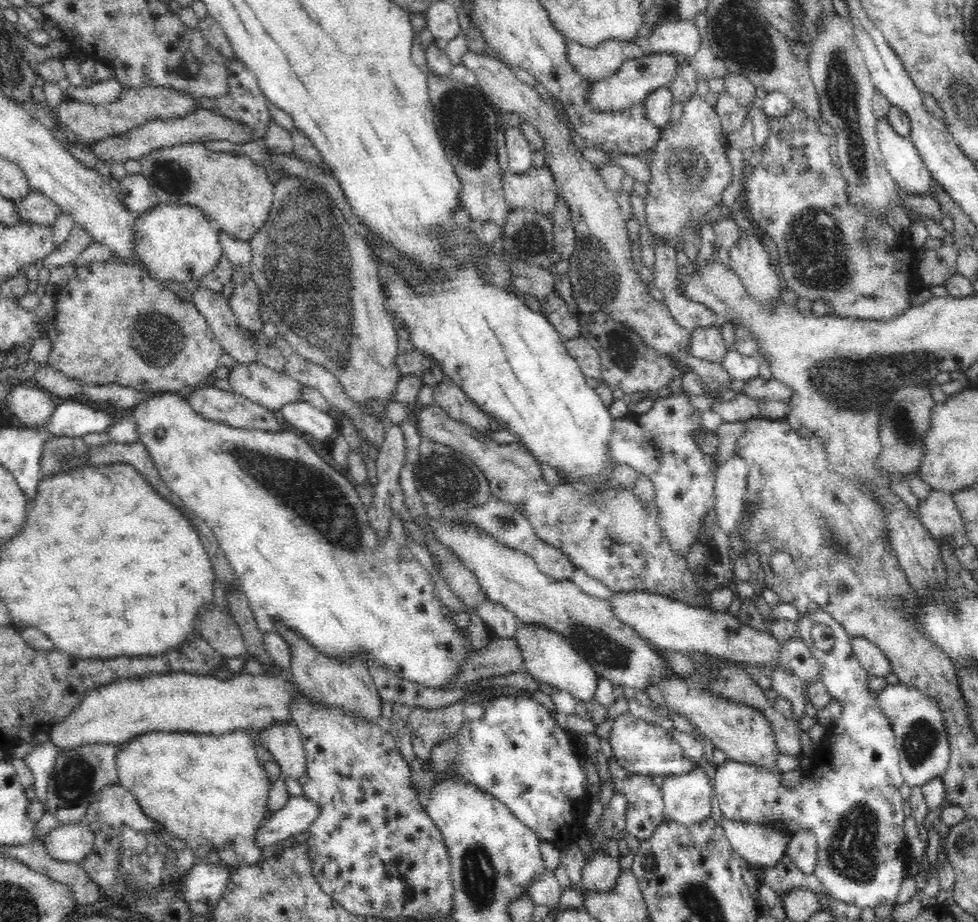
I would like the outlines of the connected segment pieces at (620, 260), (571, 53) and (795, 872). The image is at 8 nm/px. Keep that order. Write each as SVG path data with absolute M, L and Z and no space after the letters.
M468 51L462 56L462 66L472 70L477 77L478 90L481 91L487 100L498 112L508 112L512 114L518 112L520 117L525 118L525 122L531 124L539 135L543 138L543 152L547 167L555 179L556 188L560 198L567 204L571 212L571 223L575 230L575 247L568 258L569 278L572 288L572 296L575 299L580 313L604 312L616 322L624 323L632 331L636 331L644 343L652 351L659 352L660 355L669 356L676 359L680 354L690 350L690 331L683 329L672 317L667 306L654 299L650 291L638 275L638 271L632 263L632 251L630 251L629 230L626 226L624 216L620 213L620 207L616 203L615 196L611 193L606 184L602 181L595 170L595 166L582 157L578 147L574 145L570 137L570 130L562 119L558 119L554 106L546 104L534 87L520 82L514 74L512 68L508 67L494 57L478 52Z
M610 40L602 42L596 48L587 48L577 41L568 42L567 56L570 65L590 82L614 77L618 68L628 59L624 54L626 43Z
M788 855L782 856L780 862L772 868L764 868L763 874L762 882L769 884L778 898L794 888L806 888L826 896L825 898L830 896L828 889L816 878L816 875L802 872Z

